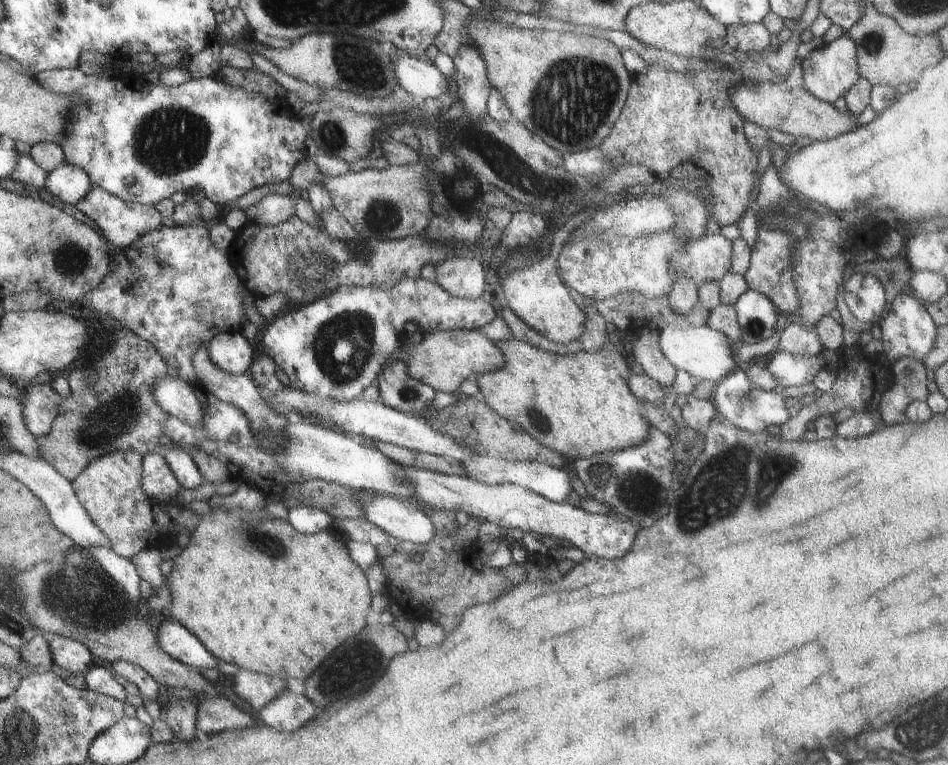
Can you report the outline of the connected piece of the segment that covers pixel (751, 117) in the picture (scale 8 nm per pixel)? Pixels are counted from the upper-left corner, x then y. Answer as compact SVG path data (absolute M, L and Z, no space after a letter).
M799 62L791 66L791 72L787 74L785 80L773 84L773 82L749 82L745 78L741 78L741 84L735 86L735 90L731 90L731 102L735 106L735 110L739 112L739 116L745 122L753 122L757 126L763 126L765 130L779 130L785 134L793 134L795 138L805 136L811 138L813 142L827 142L833 140L841 134L847 134L851 130L857 128L857 116L845 112L839 112L833 104L823 102L819 98L815 98L813 94L809 94L803 88L803 80L801 80L801 66Z

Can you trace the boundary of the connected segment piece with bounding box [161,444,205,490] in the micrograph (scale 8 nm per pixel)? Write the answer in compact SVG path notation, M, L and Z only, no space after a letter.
M165 444L161 448L161 454L169 462L171 470L175 472L175 476L179 478L179 482L183 484L183 488L195 490L201 484L205 484L205 476L201 474L201 468L197 466L197 462L195 462L195 458L191 456L189 450L185 450L183 446Z

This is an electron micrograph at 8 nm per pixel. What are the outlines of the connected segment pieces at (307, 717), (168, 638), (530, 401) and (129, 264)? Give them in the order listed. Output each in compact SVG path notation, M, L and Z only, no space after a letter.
M285 692L261 710L261 720L271 728L293 732L311 722L317 714L319 712L307 694Z
M169 618L161 626L159 640L161 640L161 646L173 658L177 658L177 660L181 660L181 662L185 662L197 670L219 668L219 658L207 648L207 644L203 644L201 638L197 638L181 622L175 622Z
M517 338L499 340L497 346L503 350L507 364L491 374L473 376L481 392L479 398L487 402L493 410L497 410L501 416L515 422L521 430L527 430L529 434L539 438L539 442L543 442L545 446L565 454L569 460L581 460L605 452L627 450L643 444L649 438L651 422L643 414L643 402L627 386L631 368L627 366L623 354L617 350L613 342L601 346L599 352L581 350L577 354L567 354L567 356L541 350Z
M201 222L193 226L165 224L163 228L139 238L139 242L135 242L127 250L119 250L115 256L115 266L111 268L107 280L91 290L91 294L87 294L81 304L83 308L89 308L97 314L109 314L111 318L121 322L123 328L129 328L145 340L153 342L167 358L171 372L195 388L199 386L199 372L195 368L197 352L203 346L209 346L211 340L219 334L241 332L243 324L249 322L247 296L249 290L229 252L221 250L213 242L211 230L205 228Z

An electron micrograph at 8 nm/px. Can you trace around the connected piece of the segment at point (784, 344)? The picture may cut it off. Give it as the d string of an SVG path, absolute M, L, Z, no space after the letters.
M791 320L789 326L785 326L779 332L779 344L777 352L789 352L793 356L813 356L821 354L821 344L817 336L817 326L805 326L799 320Z

